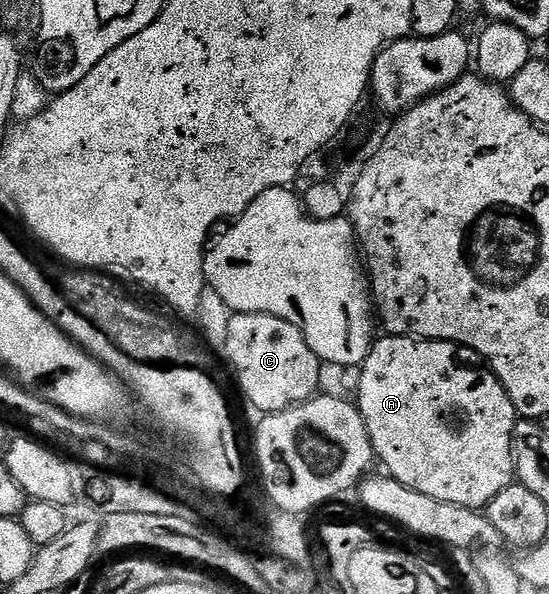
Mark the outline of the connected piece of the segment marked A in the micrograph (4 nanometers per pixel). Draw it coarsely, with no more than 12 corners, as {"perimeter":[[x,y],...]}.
{"perimeter":[[382,336],[356,405],[400,484],[481,511],[516,411],[452,342]]}

